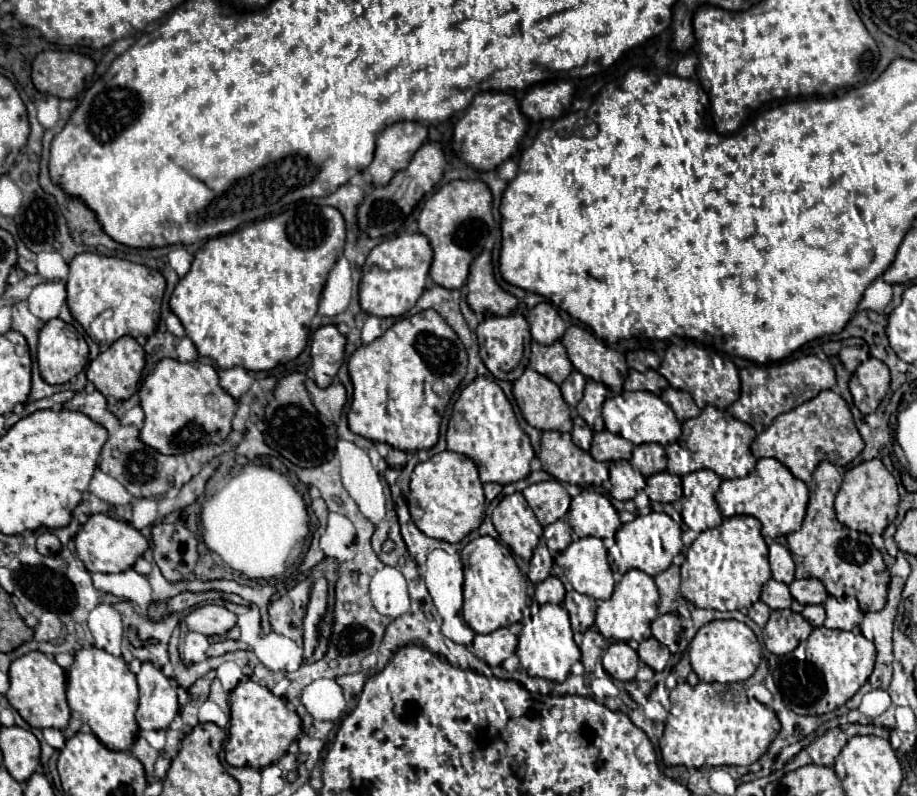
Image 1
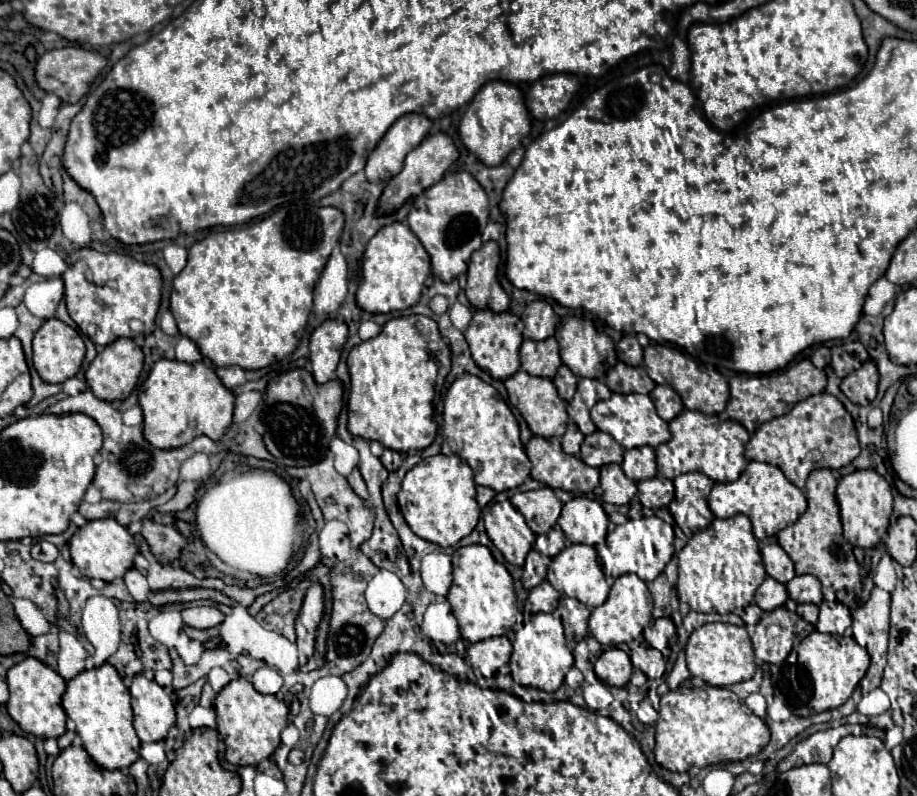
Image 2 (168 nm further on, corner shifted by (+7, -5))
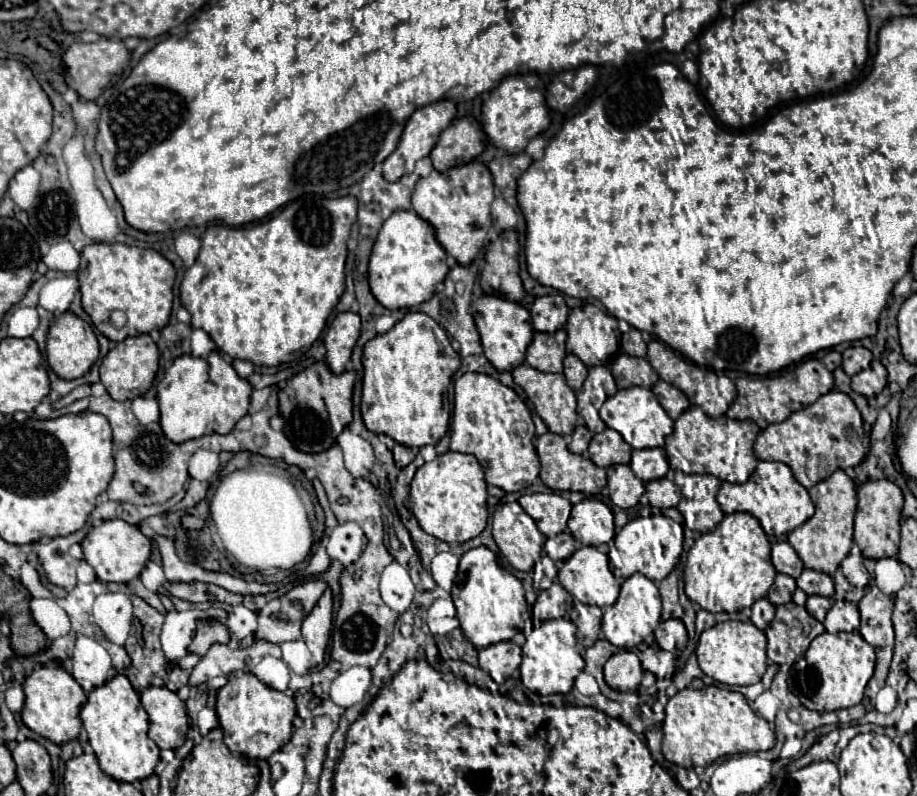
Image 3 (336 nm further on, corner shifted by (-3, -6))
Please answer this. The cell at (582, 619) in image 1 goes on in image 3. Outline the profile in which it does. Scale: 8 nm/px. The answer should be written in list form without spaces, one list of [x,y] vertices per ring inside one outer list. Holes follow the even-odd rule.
[[[574,600],[570,620],[576,624],[576,640],[580,646],[588,648],[598,640],[600,620],[602,620],[602,610],[598,606],[590,606],[590,604],[582,604]]]

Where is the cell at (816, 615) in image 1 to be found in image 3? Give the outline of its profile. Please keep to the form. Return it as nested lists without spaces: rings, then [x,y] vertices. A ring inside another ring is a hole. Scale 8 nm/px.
[[[808,596],[808,600],[806,600],[806,610],[818,622],[824,622],[824,616],[830,610],[830,606],[832,606],[832,600],[830,598],[824,598],[824,596]]]

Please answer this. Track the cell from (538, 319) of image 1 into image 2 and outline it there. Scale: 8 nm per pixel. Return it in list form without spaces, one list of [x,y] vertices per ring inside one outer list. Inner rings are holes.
[[[546,301],[530,303],[522,313],[522,321],[524,321],[522,335],[524,339],[532,339],[532,341],[544,341],[552,337],[558,325],[558,317],[554,315],[550,303]]]

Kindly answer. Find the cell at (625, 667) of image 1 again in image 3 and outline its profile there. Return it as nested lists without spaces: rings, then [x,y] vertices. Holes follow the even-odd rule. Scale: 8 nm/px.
[[[618,652],[604,666],[604,680],[610,688],[620,692],[634,692],[640,686],[644,668],[636,654]]]

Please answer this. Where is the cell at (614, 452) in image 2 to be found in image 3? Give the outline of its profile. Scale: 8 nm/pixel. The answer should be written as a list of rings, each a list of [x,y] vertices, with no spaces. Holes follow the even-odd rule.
[[[606,428],[604,432],[594,434],[588,448],[588,458],[602,468],[608,468],[612,464],[628,464],[630,454],[632,454],[632,448],[612,428]]]

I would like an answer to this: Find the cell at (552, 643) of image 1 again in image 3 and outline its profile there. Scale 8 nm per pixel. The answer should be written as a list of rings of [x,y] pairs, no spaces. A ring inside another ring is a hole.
[[[566,618],[546,620],[526,636],[526,644],[522,646],[520,678],[528,690],[540,696],[568,694],[574,686],[576,676],[582,670],[584,670],[584,660],[576,650],[576,630],[570,620]]]

